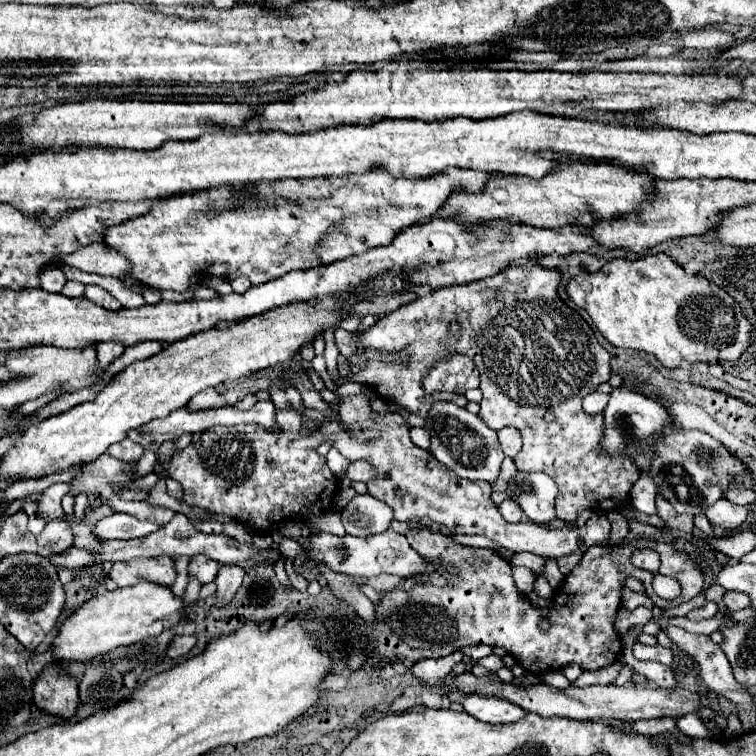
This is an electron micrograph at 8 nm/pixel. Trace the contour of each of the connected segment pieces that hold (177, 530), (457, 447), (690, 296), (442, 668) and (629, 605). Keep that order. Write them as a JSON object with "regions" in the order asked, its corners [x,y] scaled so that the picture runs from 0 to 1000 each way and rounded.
{"regions":[[[[231,680],[229,688],[210,698],[202,706],[194,706],[192,712],[181,712],[181,714],[144,714],[136,717],[131,722],[126,722],[123,728],[118,725],[102,725],[102,722],[91,722],[91,728],[83,728],[81,733],[73,733],[70,738],[65,738],[65,743],[70,743],[70,749],[81,749],[81,751],[91,751],[91,754],[104,754],[112,749],[120,749],[120,743],[165,743],[165,741],[176,741],[176,738],[237,738],[237,735],[258,735],[258,733],[271,733],[292,746],[319,746],[329,738],[335,738],[340,733],[340,728],[345,725],[356,725],[361,720],[358,709],[337,709],[332,720],[321,720],[313,717],[298,706],[269,706],[261,704],[255,698],[255,693],[247,688],[247,683],[242,680]]],[[[578,532],[567,542],[562,569],[570,577],[570,601],[607,632],[642,635],[649,640],[660,632],[660,619],[668,601],[663,598],[657,571],[649,569],[631,548],[623,548],[599,532]]],[[[882,336],[845,344],[811,344],[792,360],[771,360],[753,370],[750,392],[771,407],[790,437],[816,460],[864,468],[880,487],[906,479],[951,481],[975,476],[996,452],[996,431],[975,399],[930,365],[911,365]]],[[[604,860],[589,870],[558,872],[557,876],[549,876],[541,886],[546,894],[557,897],[562,905],[570,905],[593,918],[594,913],[587,905],[589,894],[597,889],[597,881],[602,881],[610,873],[612,873],[612,865],[610,860]]],[[[829,776],[824,778],[823,788],[824,799],[832,808],[837,808],[844,802],[853,802],[861,806],[866,802],[857,787],[837,783]]]]}

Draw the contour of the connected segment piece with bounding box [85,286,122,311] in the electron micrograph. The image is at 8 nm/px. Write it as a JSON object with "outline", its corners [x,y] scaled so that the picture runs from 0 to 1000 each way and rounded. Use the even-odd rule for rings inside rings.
{"outline":[[[115,378],[112,381],[112,394],[131,402],[131,405],[136,405],[142,410],[155,411],[161,407],[159,401],[142,384],[136,384],[134,378]]]}

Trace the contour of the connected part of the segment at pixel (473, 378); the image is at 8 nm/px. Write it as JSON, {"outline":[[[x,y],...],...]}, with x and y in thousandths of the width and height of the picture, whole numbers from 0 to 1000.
{"outline":[[[597,468],[567,489],[567,495],[557,503],[557,513],[565,521],[583,516],[615,521],[620,513],[634,513],[634,489],[623,474],[612,468]]]}

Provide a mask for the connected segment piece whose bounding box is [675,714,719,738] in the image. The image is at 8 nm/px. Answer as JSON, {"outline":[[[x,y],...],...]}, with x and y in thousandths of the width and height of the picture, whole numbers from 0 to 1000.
{"outline":[[[906,944],[906,947],[901,947],[901,950],[896,950],[893,952],[893,958],[896,958],[896,963],[903,968],[903,971],[909,971],[909,974],[914,974],[914,976],[948,976],[951,974],[951,968],[948,971],[940,971],[935,963],[933,963],[933,958],[927,955],[927,950],[922,947],[922,944]]]}

